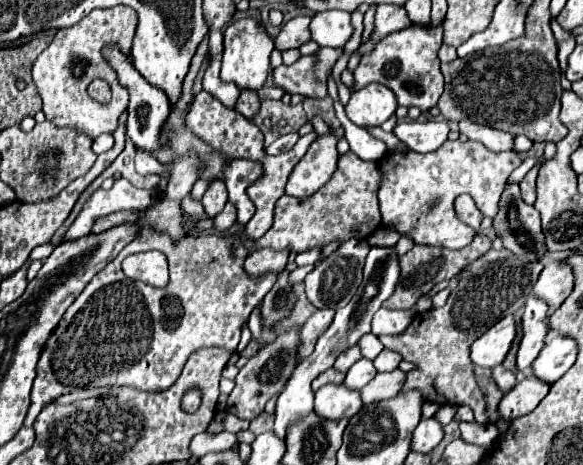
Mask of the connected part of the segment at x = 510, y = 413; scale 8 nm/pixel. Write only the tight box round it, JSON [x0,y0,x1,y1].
[499,377,549,421]

